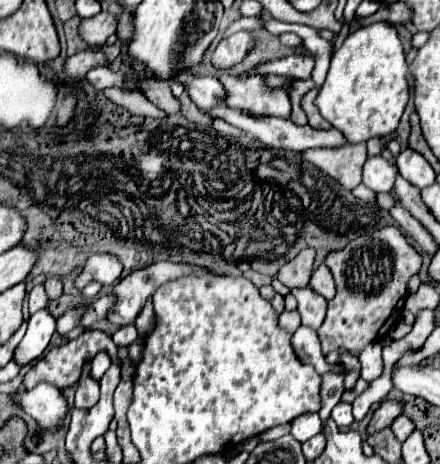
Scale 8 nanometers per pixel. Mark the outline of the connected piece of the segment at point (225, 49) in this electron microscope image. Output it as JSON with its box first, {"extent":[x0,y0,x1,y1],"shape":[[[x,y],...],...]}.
{"extent":[212,32,250,68],"shape":[[[236,32],[230,38],[224,38],[218,48],[212,54],[212,64],[216,68],[230,68],[238,64],[246,52],[250,50],[250,34],[248,32]]]}

